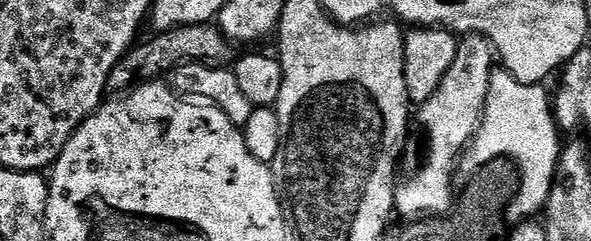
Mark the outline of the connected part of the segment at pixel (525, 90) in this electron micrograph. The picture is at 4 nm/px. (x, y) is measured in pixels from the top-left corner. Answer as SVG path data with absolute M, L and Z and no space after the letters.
M505 69L493 71L483 122L461 159L461 171L471 174L494 160L512 160L520 172L519 192L506 211L509 223L535 217L547 207L560 162L562 139L551 95L539 85L518 83Z

